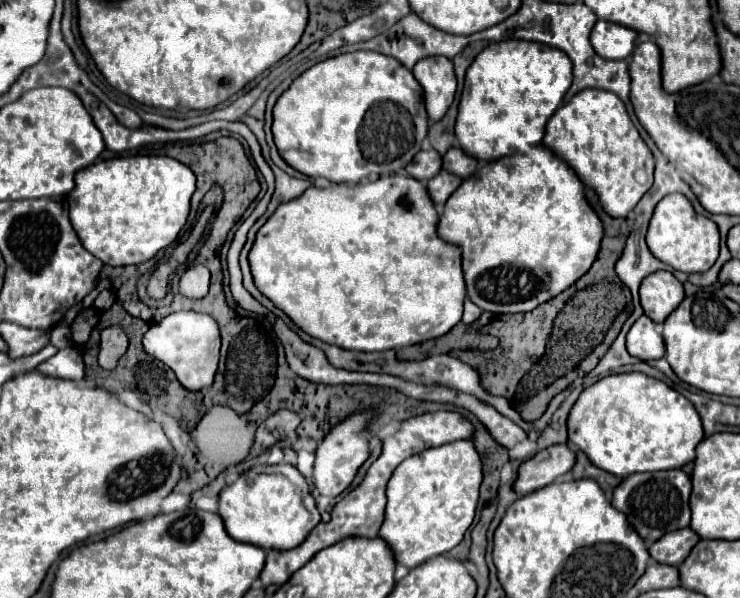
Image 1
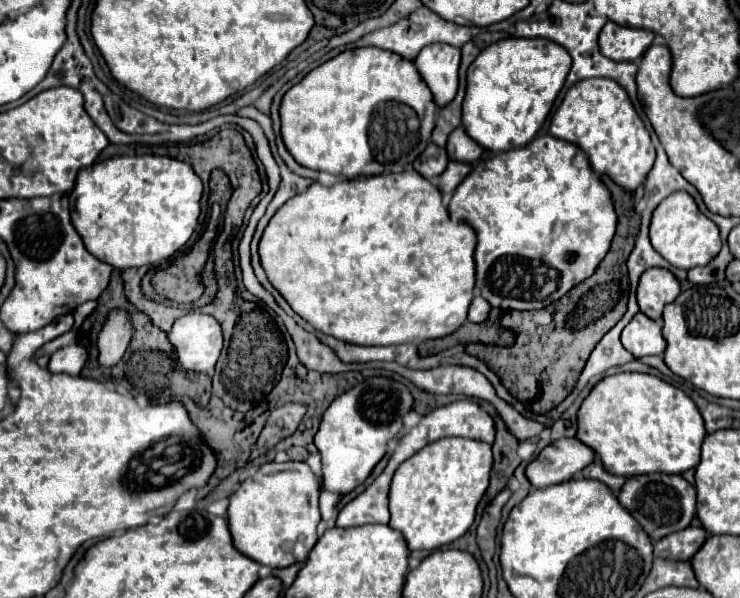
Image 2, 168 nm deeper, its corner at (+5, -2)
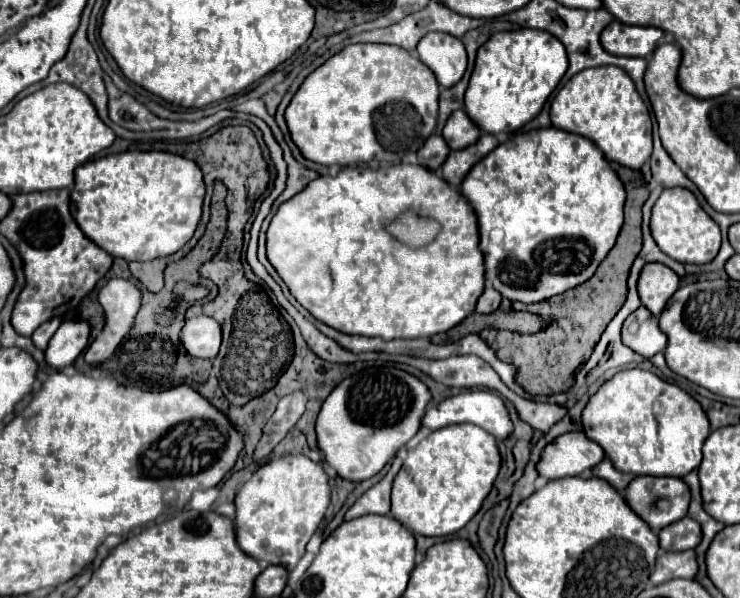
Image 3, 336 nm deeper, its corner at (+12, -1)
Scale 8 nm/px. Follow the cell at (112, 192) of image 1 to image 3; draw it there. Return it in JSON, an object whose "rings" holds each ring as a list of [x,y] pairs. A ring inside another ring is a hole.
{"rings":[[[124,151],[76,169],[70,209],[82,233],[112,257],[152,261],[190,241],[202,215],[202,199],[202,171],[194,161],[164,151]]]}

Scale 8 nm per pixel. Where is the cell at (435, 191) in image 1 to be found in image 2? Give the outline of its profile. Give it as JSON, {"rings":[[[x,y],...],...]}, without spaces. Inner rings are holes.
{"rings":[[[457,160],[449,162],[447,170],[439,178],[439,190],[443,192],[445,204],[451,200],[455,188],[463,182],[463,178],[471,172],[471,168],[473,168],[473,164],[467,164],[467,162],[457,162]]]}

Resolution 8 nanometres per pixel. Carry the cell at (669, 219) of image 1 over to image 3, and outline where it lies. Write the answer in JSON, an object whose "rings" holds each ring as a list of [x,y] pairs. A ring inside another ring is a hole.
{"rings":[[[684,187],[662,191],[652,207],[650,233],[660,251],[680,263],[710,263],[720,249],[720,227],[706,215],[694,193]]]}

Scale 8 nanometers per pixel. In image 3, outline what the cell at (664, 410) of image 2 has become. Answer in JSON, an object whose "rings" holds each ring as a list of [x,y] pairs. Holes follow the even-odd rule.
{"rings":[[[628,369],[608,379],[586,403],[582,411],[582,429],[586,437],[598,443],[616,469],[632,475],[670,475],[684,477],[702,461],[702,443],[710,435],[710,423],[700,403],[680,387],[662,381],[658,375],[642,369]]]}

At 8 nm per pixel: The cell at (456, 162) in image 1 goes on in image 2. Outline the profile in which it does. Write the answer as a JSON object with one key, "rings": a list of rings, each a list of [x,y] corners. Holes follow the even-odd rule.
{"rings":[[[459,126],[449,136],[447,152],[449,152],[451,160],[459,160],[459,162],[469,162],[471,164],[471,162],[479,160],[479,156],[483,154],[483,148],[479,144],[475,144],[473,138],[467,136],[463,126]]]}

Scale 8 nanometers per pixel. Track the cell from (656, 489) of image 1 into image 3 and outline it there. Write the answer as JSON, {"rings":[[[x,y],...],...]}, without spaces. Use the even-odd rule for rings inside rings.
{"rings":[[[634,477],[626,487],[626,503],[644,523],[650,525],[654,533],[658,533],[686,515],[690,505],[690,489],[678,477]]]}

